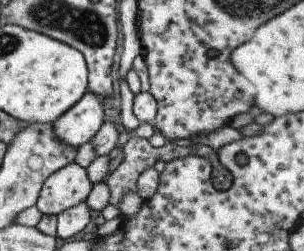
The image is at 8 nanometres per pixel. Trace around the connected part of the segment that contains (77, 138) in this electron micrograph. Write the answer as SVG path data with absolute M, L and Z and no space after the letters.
M86 91L68 111L64 111L55 122L51 123L56 139L70 147L80 147L89 141L102 125L104 117L102 109L102 99Z

